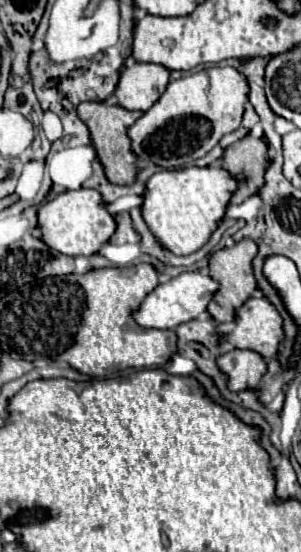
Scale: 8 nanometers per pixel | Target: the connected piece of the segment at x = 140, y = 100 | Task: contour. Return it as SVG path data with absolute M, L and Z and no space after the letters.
M136 62L122 70L114 96L122 108L146 112L150 106L154 106L154 102L158 102L168 82L170 70L166 70L166 66Z

